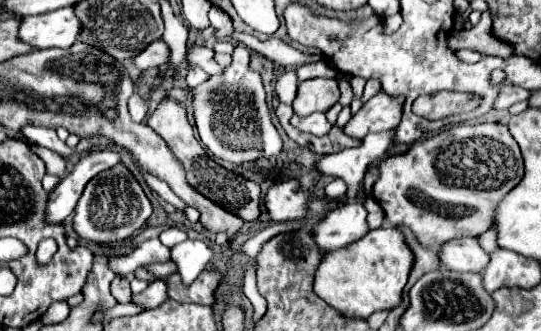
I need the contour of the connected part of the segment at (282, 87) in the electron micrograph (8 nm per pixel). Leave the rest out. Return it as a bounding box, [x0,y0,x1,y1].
[276,69,298,103]

